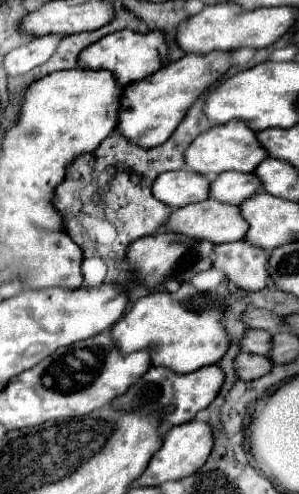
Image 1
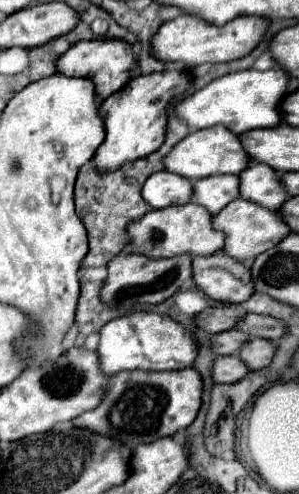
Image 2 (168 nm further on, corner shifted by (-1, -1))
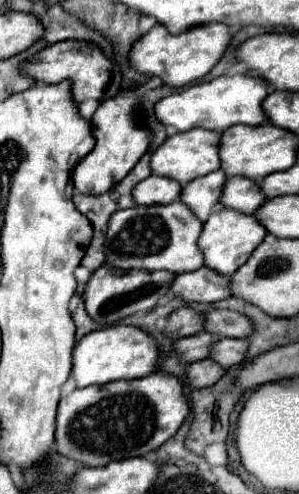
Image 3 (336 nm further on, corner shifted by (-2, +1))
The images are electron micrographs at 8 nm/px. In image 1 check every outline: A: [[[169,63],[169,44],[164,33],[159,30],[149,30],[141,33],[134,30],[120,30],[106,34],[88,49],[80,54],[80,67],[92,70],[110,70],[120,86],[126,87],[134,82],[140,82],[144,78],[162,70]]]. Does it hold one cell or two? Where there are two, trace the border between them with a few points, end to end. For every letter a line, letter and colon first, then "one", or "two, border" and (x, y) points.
A: one

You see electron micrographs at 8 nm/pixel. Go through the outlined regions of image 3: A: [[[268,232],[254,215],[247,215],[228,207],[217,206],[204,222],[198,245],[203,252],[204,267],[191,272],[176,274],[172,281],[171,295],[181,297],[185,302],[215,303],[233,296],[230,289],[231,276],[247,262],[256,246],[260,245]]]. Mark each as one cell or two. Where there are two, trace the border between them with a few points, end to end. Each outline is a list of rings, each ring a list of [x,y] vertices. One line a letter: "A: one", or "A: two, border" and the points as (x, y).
A: two, border (204, 266), (210, 267), (222, 275), (230, 276)

